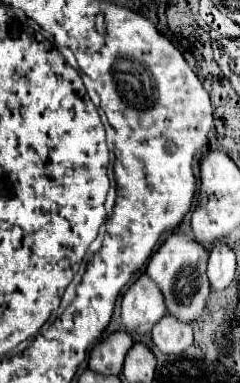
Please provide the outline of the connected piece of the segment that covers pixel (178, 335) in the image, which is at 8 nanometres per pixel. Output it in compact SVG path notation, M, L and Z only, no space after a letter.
M165 314L159 324L155 324L151 338L155 348L163 354L181 354L193 344L193 326L181 324L181 320L175 320L175 316Z

